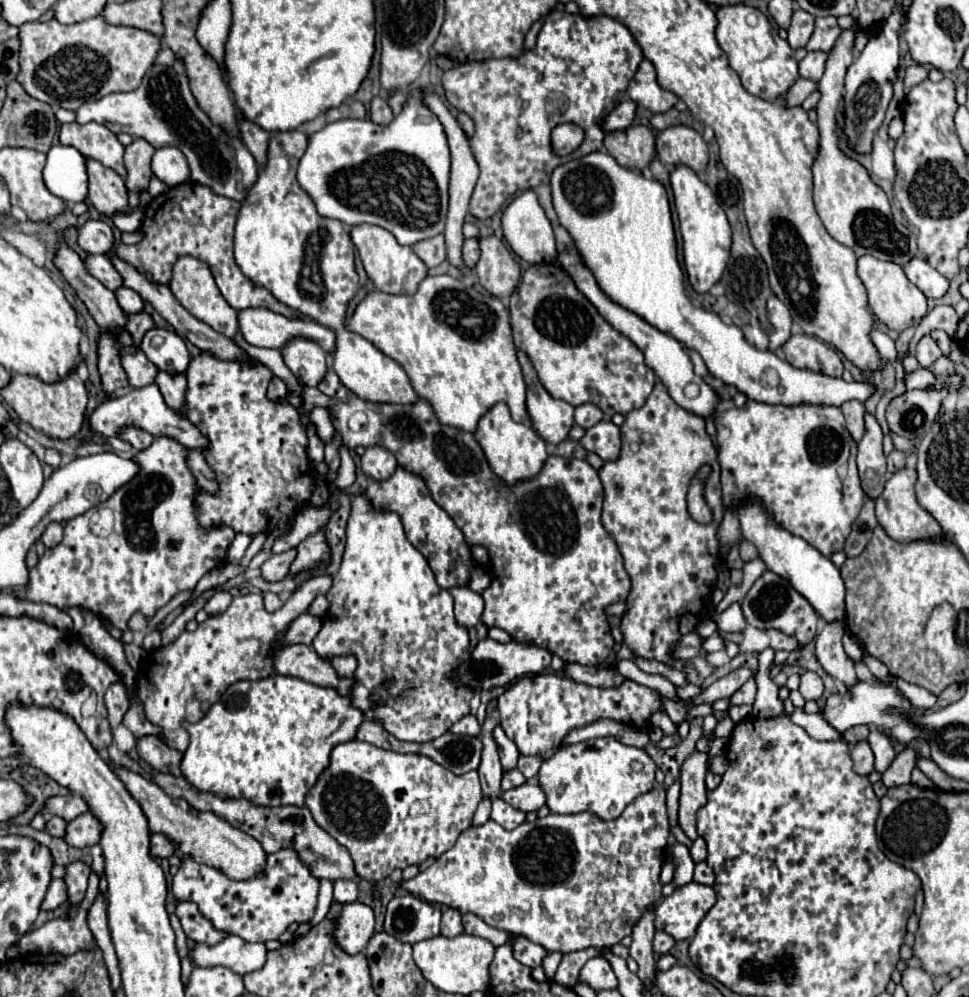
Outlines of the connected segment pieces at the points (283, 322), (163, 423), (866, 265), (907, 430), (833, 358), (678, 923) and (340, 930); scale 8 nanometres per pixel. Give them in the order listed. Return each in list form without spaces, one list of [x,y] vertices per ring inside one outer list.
[[[266,308],[240,310],[238,324],[244,340],[258,348],[280,350],[294,336],[304,336],[318,342],[326,354],[334,354],[336,348],[336,336],[330,328],[312,320],[288,320],[282,314],[274,314]]]
[[[158,384],[136,388],[136,390],[130,390],[126,396],[112,396],[112,398],[104,400],[102,404],[98,404],[94,408],[94,412],[88,418],[88,424],[94,432],[102,434],[104,438],[116,436],[118,430],[132,424],[132,426],[138,426],[138,428],[154,434],[154,436],[176,438],[178,442],[182,442],[188,448],[198,448],[198,452],[202,452],[202,444],[206,444],[206,436],[202,436],[202,432],[198,432],[198,428],[194,428],[194,424],[190,424],[190,420],[184,420],[182,416],[178,416],[176,412],[172,412],[166,406]]]
[[[860,256],[858,258],[858,276],[868,292],[870,310],[890,330],[904,332],[906,328],[919,324],[927,314],[928,298],[914,284],[910,284],[910,280],[906,280],[906,274],[898,264],[882,262],[882,260],[876,260],[874,256]]]
[[[908,390],[904,396],[894,398],[886,408],[890,432],[914,440],[918,436],[916,430],[920,430],[924,424],[924,418],[936,418],[946,394],[946,390]]]
[[[792,334],[782,346],[782,352],[786,360],[796,368],[814,370],[828,376],[838,376],[844,372],[838,352],[808,334]]]
[[[690,882],[656,906],[656,930],[668,932],[676,942],[694,938],[702,916],[714,906],[714,890],[710,886]]]
[[[354,902],[342,904],[342,914],[334,930],[336,942],[348,952],[358,954],[374,934],[374,912],[370,906]]]

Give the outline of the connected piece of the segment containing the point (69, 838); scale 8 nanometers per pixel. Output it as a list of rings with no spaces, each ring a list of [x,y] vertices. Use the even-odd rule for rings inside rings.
[[[82,814],[78,818],[74,818],[72,822],[68,822],[66,828],[66,836],[64,840],[74,846],[74,848],[86,848],[86,846],[94,846],[100,842],[102,836],[102,824],[98,824],[98,818],[94,814]]]

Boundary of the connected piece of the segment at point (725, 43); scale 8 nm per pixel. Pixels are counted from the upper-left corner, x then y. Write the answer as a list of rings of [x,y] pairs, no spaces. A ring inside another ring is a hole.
[[[746,4],[720,6],[716,10],[716,40],[720,48],[726,52],[730,66],[738,72],[742,86],[764,100],[774,100],[780,94],[786,94],[790,84],[798,78],[798,62],[794,60],[794,50],[786,40],[776,36],[770,28],[768,18]]]

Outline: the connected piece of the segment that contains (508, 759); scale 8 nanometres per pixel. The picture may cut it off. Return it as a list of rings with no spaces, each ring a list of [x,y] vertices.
[[[500,726],[494,728],[492,732],[494,736],[494,742],[498,744],[498,752],[500,752],[500,762],[502,762],[502,768],[504,770],[510,770],[510,768],[516,768],[516,760],[520,756],[516,744],[512,740],[508,740],[508,736],[504,734],[504,730]]]

